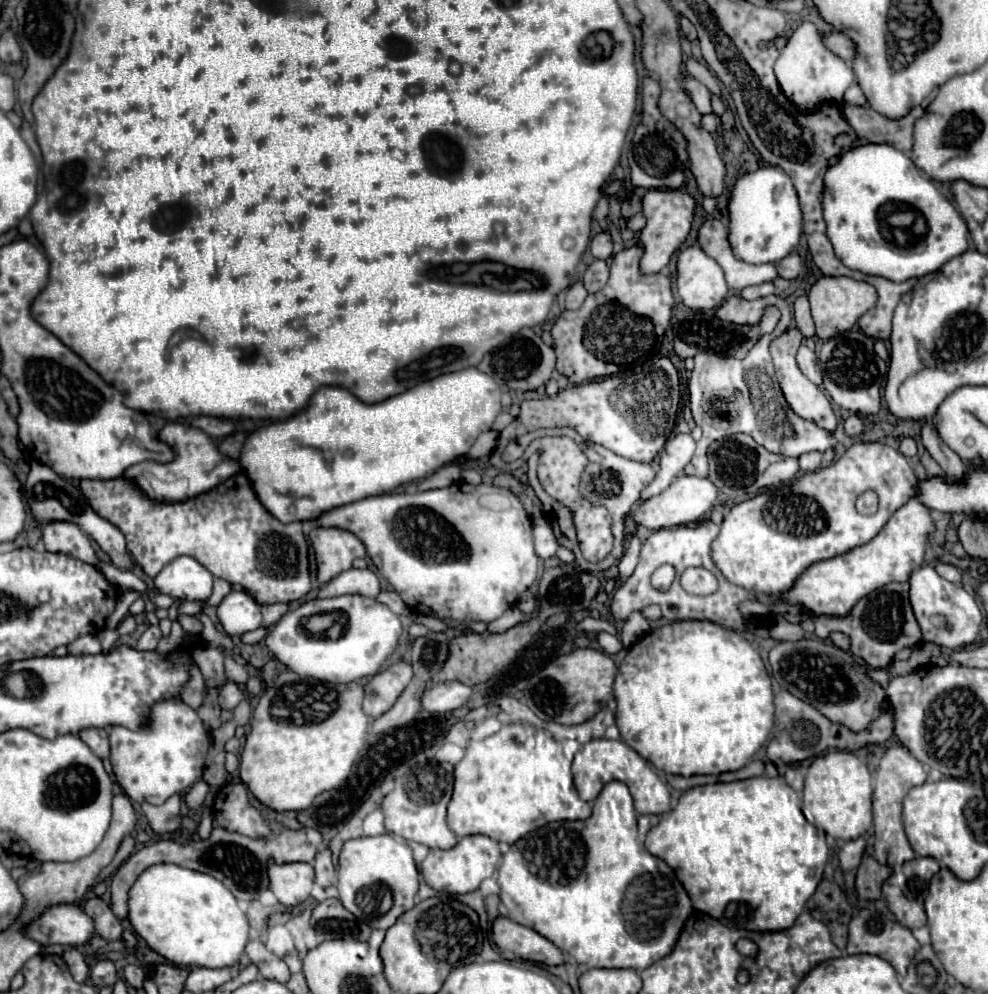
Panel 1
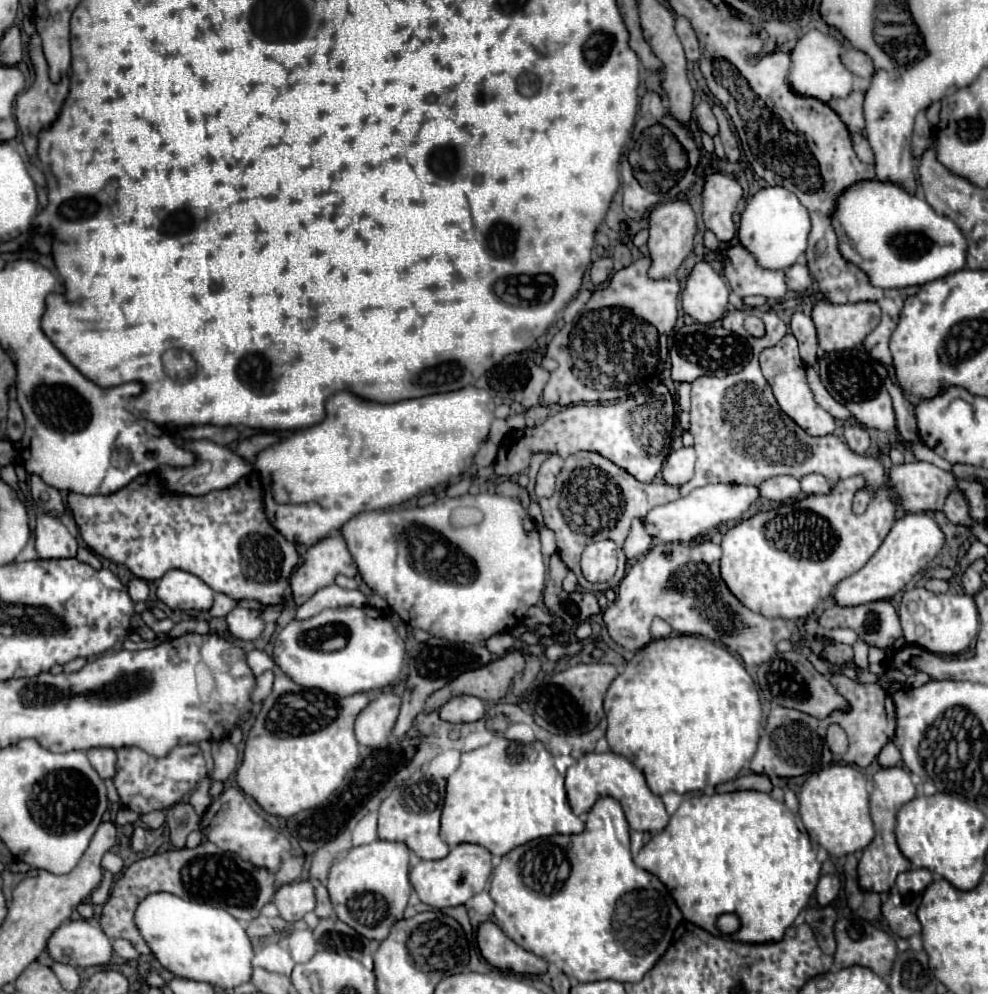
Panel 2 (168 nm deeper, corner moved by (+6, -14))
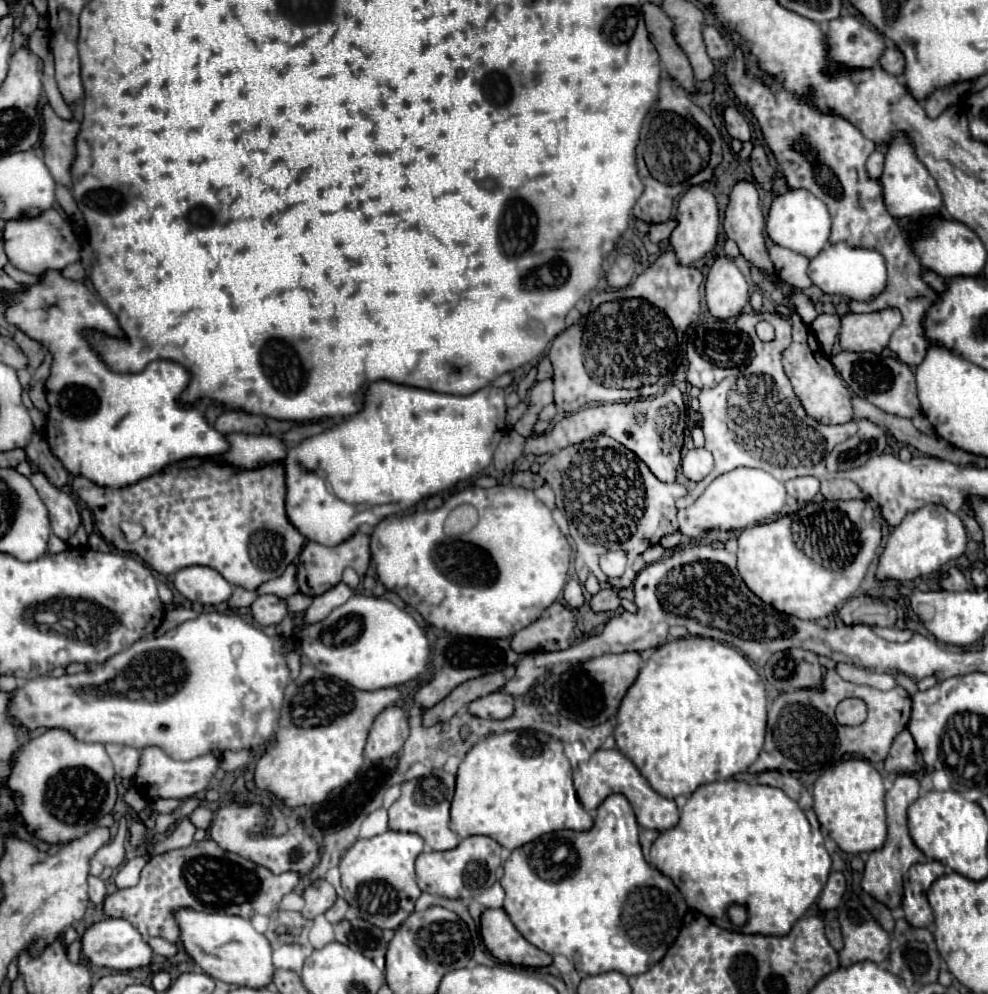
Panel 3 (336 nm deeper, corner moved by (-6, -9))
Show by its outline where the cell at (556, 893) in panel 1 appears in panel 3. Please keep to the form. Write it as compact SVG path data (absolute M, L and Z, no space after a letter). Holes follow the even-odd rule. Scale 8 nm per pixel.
M609 795L599 805L595 825L589 831L555 831L515 849L503 863L501 887L505 889L503 909L517 931L541 951L565 955L577 971L587 975L607 971L619 971L623 975L645 973L651 963L661 961L669 945L673 945L687 913L687 903L675 883L663 873L655 873L645 861L635 813L623 795Z

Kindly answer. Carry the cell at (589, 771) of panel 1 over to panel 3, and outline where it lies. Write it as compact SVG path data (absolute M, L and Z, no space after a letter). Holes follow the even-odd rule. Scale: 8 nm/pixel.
M599 749L597 753L591 755L591 759L587 763L581 763L577 767L577 773L573 775L575 781L575 791L577 797L581 801L581 805L587 811L593 811L601 805L601 801L611 795L611 793L621 793L629 799L629 803L633 805L633 811L637 815L637 823L645 829L655 829L655 831L667 831L671 827L677 825L679 821L679 809L675 805L673 799L661 797L657 791L651 789L651 785L647 783L647 779L639 773L639 769L633 765L633 761L629 761L623 753L619 753L617 749L605 751Z

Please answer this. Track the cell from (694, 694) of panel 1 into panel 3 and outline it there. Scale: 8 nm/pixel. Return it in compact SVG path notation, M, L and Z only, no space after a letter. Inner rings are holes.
M703 637L677 639L653 651L637 681L625 693L617 711L617 749L637 765L659 795L669 799L677 795L689 797L701 785L729 779L749 769L763 749L768 705L759 673L737 649Z

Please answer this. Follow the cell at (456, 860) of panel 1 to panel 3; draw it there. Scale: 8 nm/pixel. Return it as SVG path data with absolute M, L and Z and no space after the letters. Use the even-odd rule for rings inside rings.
M483 835L467 837L451 851L421 853L415 861L417 885L425 893L447 897L447 899L475 897L497 881L497 869L501 865L499 853L501 853L501 845L495 839L483 837Z

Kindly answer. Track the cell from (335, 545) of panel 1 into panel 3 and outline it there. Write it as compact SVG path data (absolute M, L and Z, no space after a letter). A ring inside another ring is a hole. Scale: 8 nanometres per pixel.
M357 531L347 541L343 541L341 545L335 545L335 547L325 547L319 543L307 543L305 549L301 551L299 563L297 563L299 591L303 595L309 595L309 597L317 597L317 595L329 591L333 585L337 585L341 581L341 573L345 567L355 569L359 573L359 577L365 575L365 571L369 569L369 535Z

